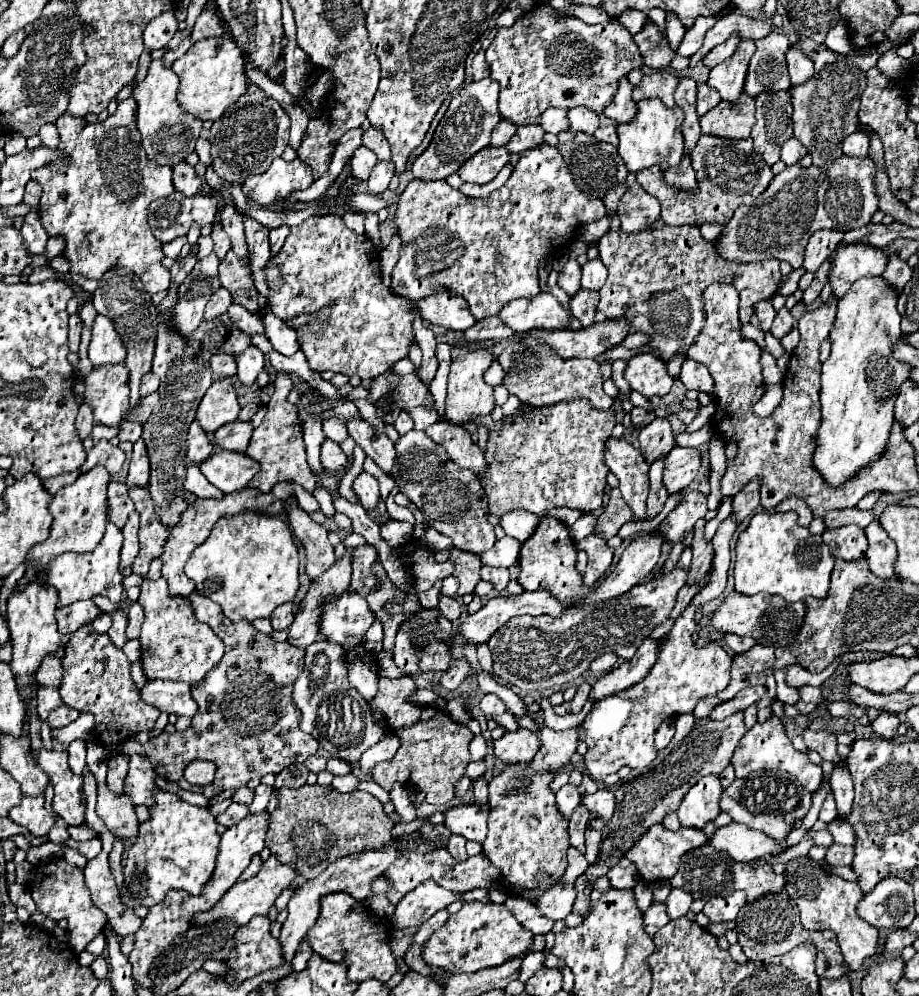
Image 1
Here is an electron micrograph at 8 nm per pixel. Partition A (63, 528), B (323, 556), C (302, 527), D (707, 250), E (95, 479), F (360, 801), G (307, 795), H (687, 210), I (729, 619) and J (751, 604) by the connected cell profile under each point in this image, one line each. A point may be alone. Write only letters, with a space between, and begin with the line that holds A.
A E
B C
D
F G
H
I J

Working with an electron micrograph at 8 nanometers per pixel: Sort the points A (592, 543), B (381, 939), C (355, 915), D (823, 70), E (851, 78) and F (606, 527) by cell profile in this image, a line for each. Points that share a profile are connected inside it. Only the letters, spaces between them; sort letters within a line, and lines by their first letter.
A
B C
D E
F

